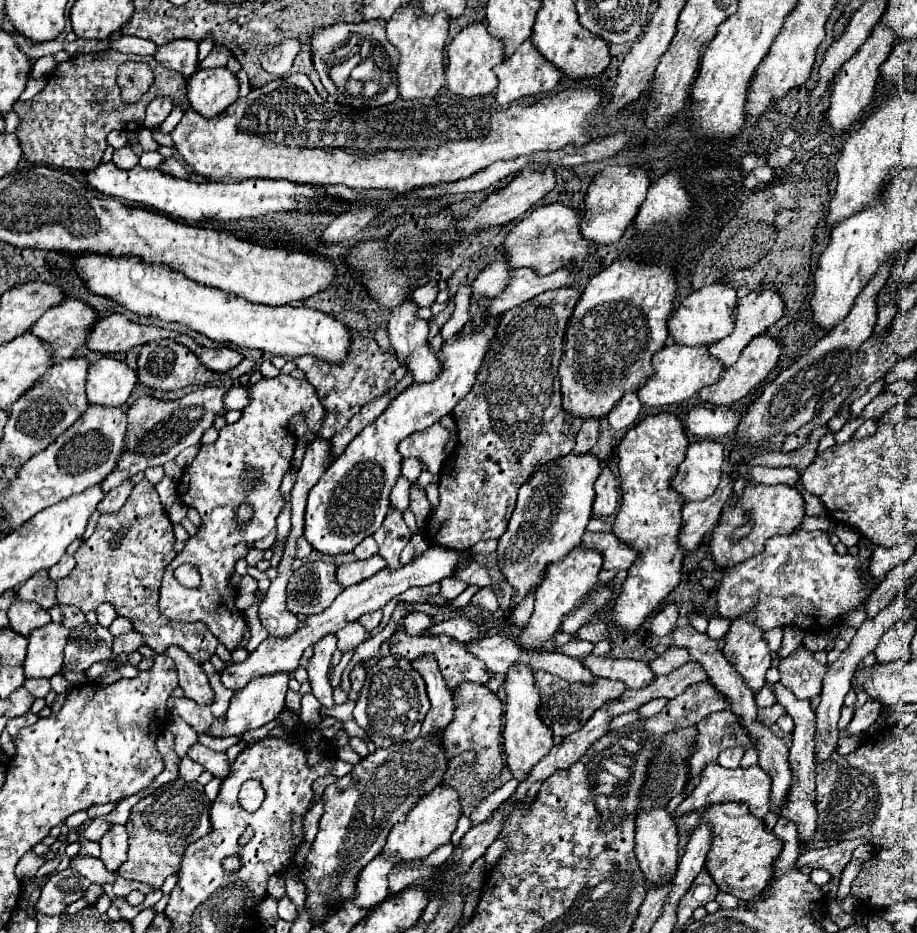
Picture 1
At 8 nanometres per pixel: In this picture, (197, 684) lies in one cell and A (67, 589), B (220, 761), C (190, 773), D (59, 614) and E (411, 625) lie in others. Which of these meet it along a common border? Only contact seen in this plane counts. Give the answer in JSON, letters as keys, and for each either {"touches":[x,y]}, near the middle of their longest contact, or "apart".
{"A":{"touches":[184,651]},"B":"apart","C":"apart","D":"apart","E":"apart"}

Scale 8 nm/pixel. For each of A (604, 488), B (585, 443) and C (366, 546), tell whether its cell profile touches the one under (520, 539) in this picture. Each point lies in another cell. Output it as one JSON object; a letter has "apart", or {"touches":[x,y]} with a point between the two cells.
{"A":{"touches":[594,489]},"B":{"touches":[579,455]},"C":"apart"}

